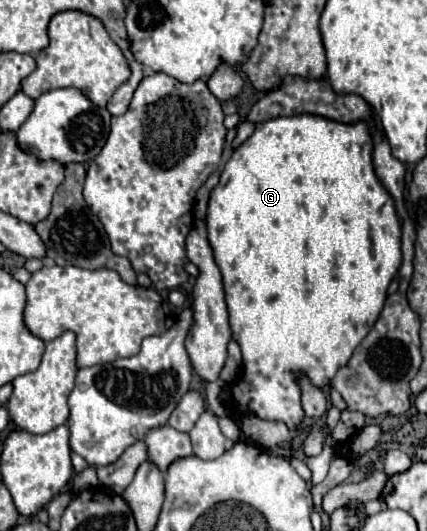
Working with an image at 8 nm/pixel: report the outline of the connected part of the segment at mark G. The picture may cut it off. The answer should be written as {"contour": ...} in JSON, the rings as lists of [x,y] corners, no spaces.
{"contour":[[[301,114],[301,116],[275,118],[275,120],[257,124],[253,136],[245,144],[241,144],[223,166],[221,180],[213,188],[211,198],[209,198],[207,232],[209,232],[209,244],[215,254],[215,262],[223,274],[223,288],[227,296],[227,310],[229,310],[229,324],[231,324],[233,340],[237,340],[243,352],[245,372],[239,376],[239,380],[231,384],[231,398],[239,414],[249,412],[261,420],[285,422],[289,430],[303,432],[305,412],[301,410],[301,386],[299,386],[301,376],[307,376],[311,384],[317,388],[329,386],[337,370],[349,362],[353,350],[365,338],[365,332],[373,328],[385,304],[387,286],[401,266],[401,228],[399,228],[394,200],[373,172],[371,150],[373,150],[373,140],[369,136],[367,124],[341,124],[341,122],[321,118],[321,116]]]}

